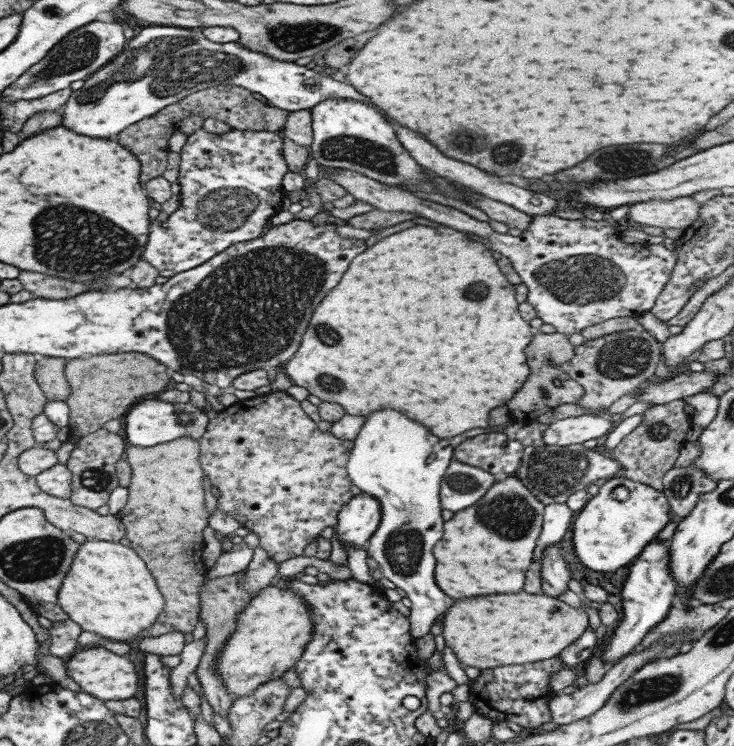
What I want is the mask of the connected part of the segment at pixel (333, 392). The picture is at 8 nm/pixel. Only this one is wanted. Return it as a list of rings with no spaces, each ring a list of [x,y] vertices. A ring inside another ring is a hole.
[[[413,226],[381,238],[379,242],[367,244],[364,252],[359,253],[341,276],[337,286],[329,290],[315,308],[309,326],[301,338],[301,344],[289,360],[286,360],[280,369],[289,378],[292,385],[307,389],[309,394],[317,396],[323,402],[333,402],[343,408],[349,416],[367,416],[375,410],[395,410],[427,426],[436,437],[448,439],[462,434],[471,428],[487,428],[487,414],[491,408],[503,406],[523,384],[529,375],[530,368],[525,364],[525,356],[521,354],[523,348],[530,343],[533,328],[526,320],[521,320],[517,314],[518,303],[513,284],[508,282],[499,271],[495,258],[489,253],[487,245],[474,242],[464,236],[461,231],[451,228],[429,228],[429,226]],[[333,358],[343,358],[347,366],[339,366]]]

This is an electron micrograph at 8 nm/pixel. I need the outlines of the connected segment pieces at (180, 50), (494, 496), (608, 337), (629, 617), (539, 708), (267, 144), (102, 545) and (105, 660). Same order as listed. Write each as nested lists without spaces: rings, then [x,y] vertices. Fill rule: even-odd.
[[[149,25],[139,27],[125,48],[83,80],[78,91],[72,92],[65,101],[59,114],[61,127],[80,136],[91,138],[113,139],[127,126],[138,123],[155,115],[161,108],[174,104],[177,100],[213,85],[239,85],[251,92],[256,92],[266,99],[268,105],[286,111],[288,114],[296,110],[308,110],[325,99],[351,99],[365,102],[355,88],[347,82],[338,82],[330,77],[297,65],[291,61],[273,60],[263,52],[243,48],[239,42],[219,44],[207,40],[201,28],[179,28],[171,25]]]
[[[499,476],[475,504],[442,523],[443,538],[433,548],[437,588],[453,600],[519,592],[542,528],[543,509],[517,477]]]
[[[638,326],[633,330],[613,332],[574,346],[573,357],[559,364],[559,368],[583,390],[583,395],[574,404],[585,410],[603,410],[653,378],[661,354],[660,348],[661,344]]]
[[[656,539],[647,543],[637,558],[630,563],[621,590],[621,607],[624,618],[621,618],[621,621],[613,627],[611,637],[604,644],[599,656],[599,662],[603,662],[603,667],[606,669],[631,653],[631,650],[634,650],[643,640],[641,636],[645,636],[645,632],[649,628],[659,625],[659,622],[662,622],[668,614],[676,594],[676,585],[667,563],[669,563],[667,544],[663,540]]]
[[[558,656],[535,662],[535,664],[525,664],[525,666],[513,665],[501,666],[493,669],[481,669],[479,675],[474,680],[468,680],[469,699],[473,706],[473,712],[478,707],[481,709],[481,716],[489,718],[491,722],[517,723],[523,729],[535,729],[549,721],[549,708],[547,701],[553,696],[553,692],[547,688],[549,673],[553,673],[561,668],[565,668]]]
[[[199,128],[186,136],[178,165],[176,183],[179,185],[179,205],[166,220],[150,221],[148,240],[142,259],[160,270],[181,271],[207,262],[213,255],[236,243],[258,238],[266,228],[263,224],[280,209],[283,196],[282,177],[288,172],[282,155],[280,132],[241,131],[232,129],[222,134],[212,134]]]
[[[86,539],[79,544],[67,574],[61,580],[56,604],[81,631],[111,641],[125,641],[136,638],[157,621],[163,611],[164,599],[145,563],[131,546]]]
[[[100,647],[81,650],[71,656],[66,662],[66,670],[67,675],[71,677],[73,682],[77,683],[81,691],[98,698],[102,702],[104,700],[131,698],[139,688],[139,674],[137,674],[135,666],[123,656],[116,656],[109,650]]]

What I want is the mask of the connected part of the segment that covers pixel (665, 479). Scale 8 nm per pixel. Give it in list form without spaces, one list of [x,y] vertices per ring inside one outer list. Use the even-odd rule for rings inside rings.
[[[693,462],[685,467],[672,467],[662,476],[663,494],[669,504],[672,519],[677,521],[685,518],[699,496],[715,490],[716,482],[707,478]]]

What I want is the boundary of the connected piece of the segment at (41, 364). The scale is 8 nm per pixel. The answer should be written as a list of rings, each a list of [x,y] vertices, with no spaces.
[[[41,357],[35,362],[34,378],[47,401],[64,402],[70,390],[64,378],[66,360],[59,357]]]

